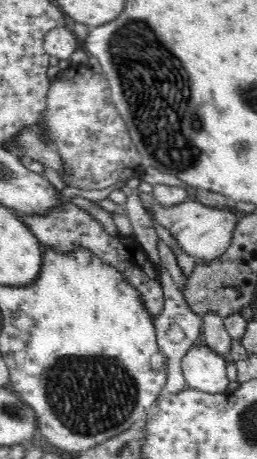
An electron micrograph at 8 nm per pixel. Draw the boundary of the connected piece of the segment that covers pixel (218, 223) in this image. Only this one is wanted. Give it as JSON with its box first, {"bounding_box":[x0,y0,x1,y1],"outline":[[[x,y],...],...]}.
{"bounding_box":[140,192,241,263],"outline":[[[142,192],[140,197],[147,213],[151,215],[154,223],[166,227],[173,237],[179,242],[181,249],[193,257],[195,260],[209,263],[217,259],[221,253],[225,253],[232,243],[232,235],[238,222],[239,217],[236,215],[241,205],[236,204],[234,207],[207,207],[204,203],[192,200],[183,200],[177,204],[165,206],[151,194]]]}

